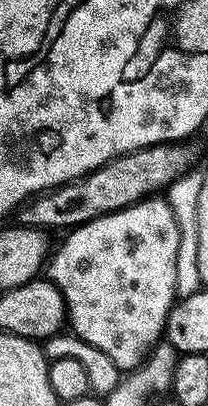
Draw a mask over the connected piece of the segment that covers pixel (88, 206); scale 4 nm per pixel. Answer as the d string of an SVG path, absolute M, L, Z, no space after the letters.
M171 142L121 156L89 176L73 180L62 188L53 188L42 196L34 197L30 203L23 204L16 213L17 223L23 228L40 228L50 232L60 228L73 230L101 216L131 208L133 204L161 193L158 192L161 188L162 191L169 189L171 184L191 171L190 152L186 147L185 143Z

